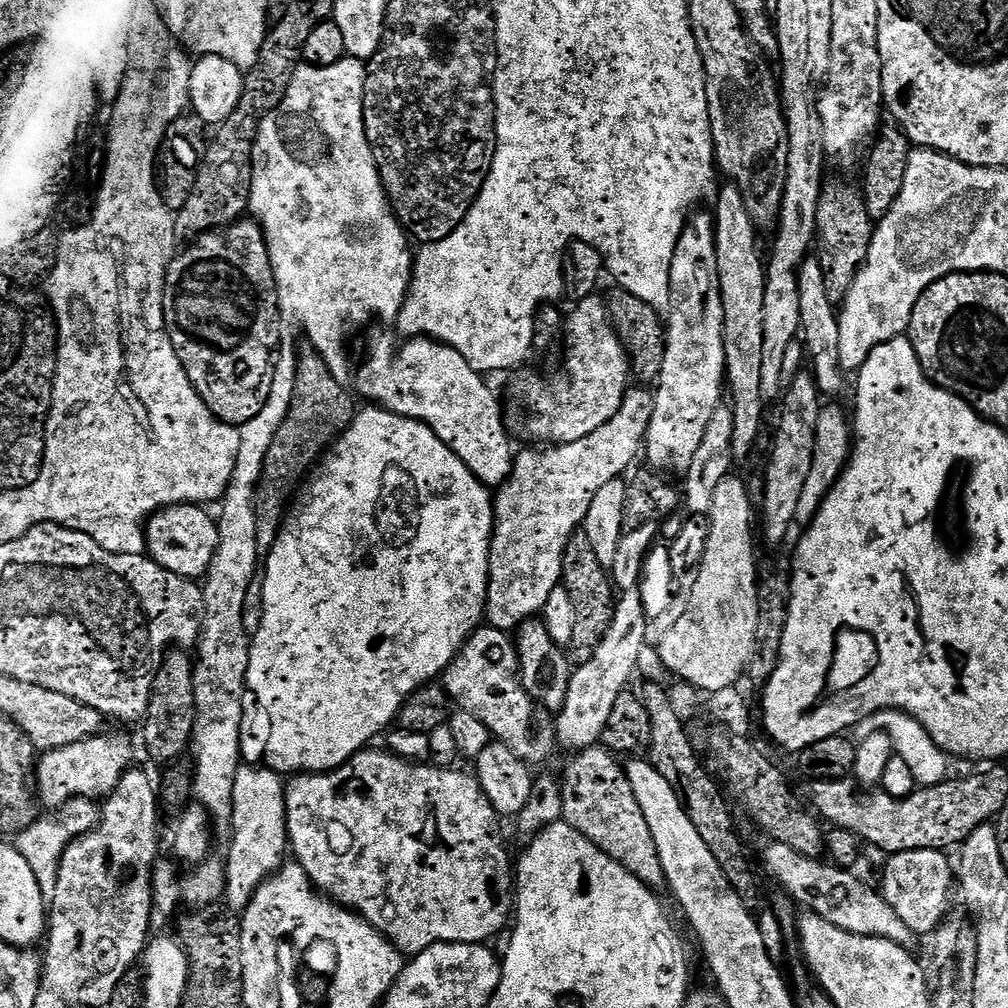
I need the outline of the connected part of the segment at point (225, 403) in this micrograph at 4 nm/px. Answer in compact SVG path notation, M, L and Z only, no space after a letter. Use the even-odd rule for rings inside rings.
M252 218L237 220L236 223L229 224L227 228L203 233L197 240L200 241L197 244L190 245L185 252L183 249L173 259L168 273L168 284L172 286L176 284L176 293L173 296L171 293L170 307L166 312L168 335L172 338L172 344L175 346L177 354L180 355L180 362L183 364L190 382L196 387L196 393L204 399L204 405L211 410L212 415L217 420L233 426L249 424L254 418L258 418L261 410L268 405L272 389L277 383L276 363L280 360L280 316L282 317L282 309L280 306L280 292L276 289L276 279L270 262L268 240L264 237L263 228Z

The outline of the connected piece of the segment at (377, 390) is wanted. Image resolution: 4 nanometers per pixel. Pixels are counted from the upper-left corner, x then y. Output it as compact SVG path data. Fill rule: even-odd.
M380 332L368 344L368 361L360 372L360 384L364 387L365 398L387 412L430 426L434 434L438 434L438 438L442 438L442 442L446 442L446 446L450 446L450 450L454 450L454 454L466 462L468 469L480 479L485 488L503 488L504 483L512 477L514 451L512 452L512 440L508 437L508 428L504 425L505 409L504 412L500 409L491 386L484 381L487 379L476 372L474 366L470 366L470 362L458 354L458 350L431 338L416 338L409 343L412 345L408 348L408 368L403 368L396 357L397 337L393 336L388 332Z

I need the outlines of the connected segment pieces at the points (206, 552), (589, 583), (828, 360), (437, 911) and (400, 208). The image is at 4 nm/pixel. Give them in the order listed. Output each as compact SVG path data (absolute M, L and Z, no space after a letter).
M175 504L151 517L146 525L151 559L179 576L207 577L216 548L220 544L220 529L217 521L213 517L211 520L204 511L203 507L195 504Z
M581 530L572 535L571 542L564 555L563 587L567 588L574 602L574 638L571 647L591 650L597 648L606 638L606 630L610 630L610 622L614 622L614 610L618 603L618 592L609 569L598 562L598 554L594 554L594 546L590 546L590 538Z
M808 258L800 265L798 290L801 294L801 329L802 341L810 361L810 371L816 378L816 384L825 397L836 396L844 388L846 373L842 366L842 334L837 305L830 302L826 294L826 282L822 274L819 259Z
M387 750L357 752L340 768L323 774L296 774L287 781L284 805L288 811L288 843L291 855L306 870L317 892L337 904L355 910L367 924L373 924L401 954L409 957L425 952L435 944L484 944L504 927L509 927L514 916L514 860L508 857L508 848L500 837L498 813L486 798L475 775L458 772L455 767L439 768L428 762L413 762Z
M388 8L384 43L366 64L368 77L364 80L364 125L368 140L372 143L372 153L380 171L380 181L384 184L384 193L388 196L388 202L392 205L400 225L413 241L420 240L421 245L437 244L450 238L450 234L458 230L458 226L474 206L478 194L483 190L492 172L492 160L496 157L496 99L492 93L492 82L496 74L496 56L488 56L488 48L480 44L480 48L452 48L450 52L452 57L447 60L443 50L440 49L439 35L420 36L420 32L416 32L416 36L408 40L408 32L404 32L404 28L408 28L408 24L396 24L396 8Z

